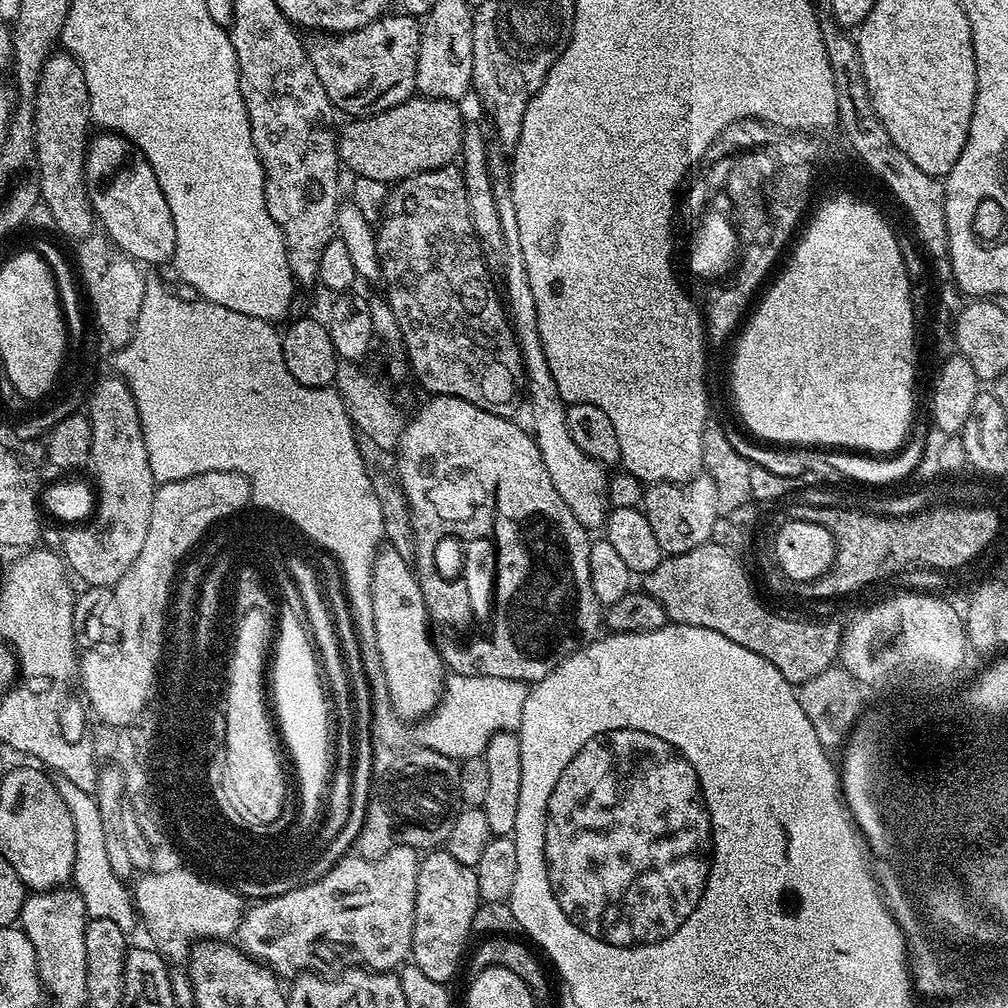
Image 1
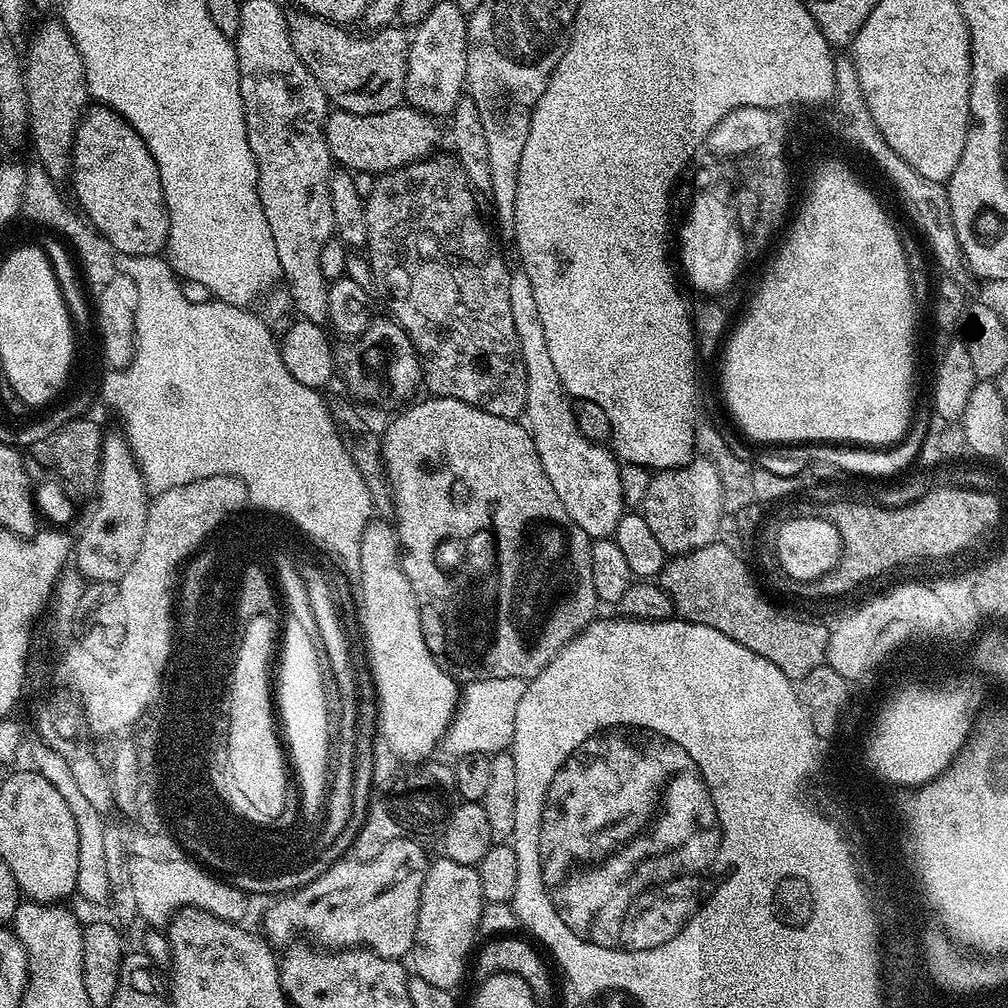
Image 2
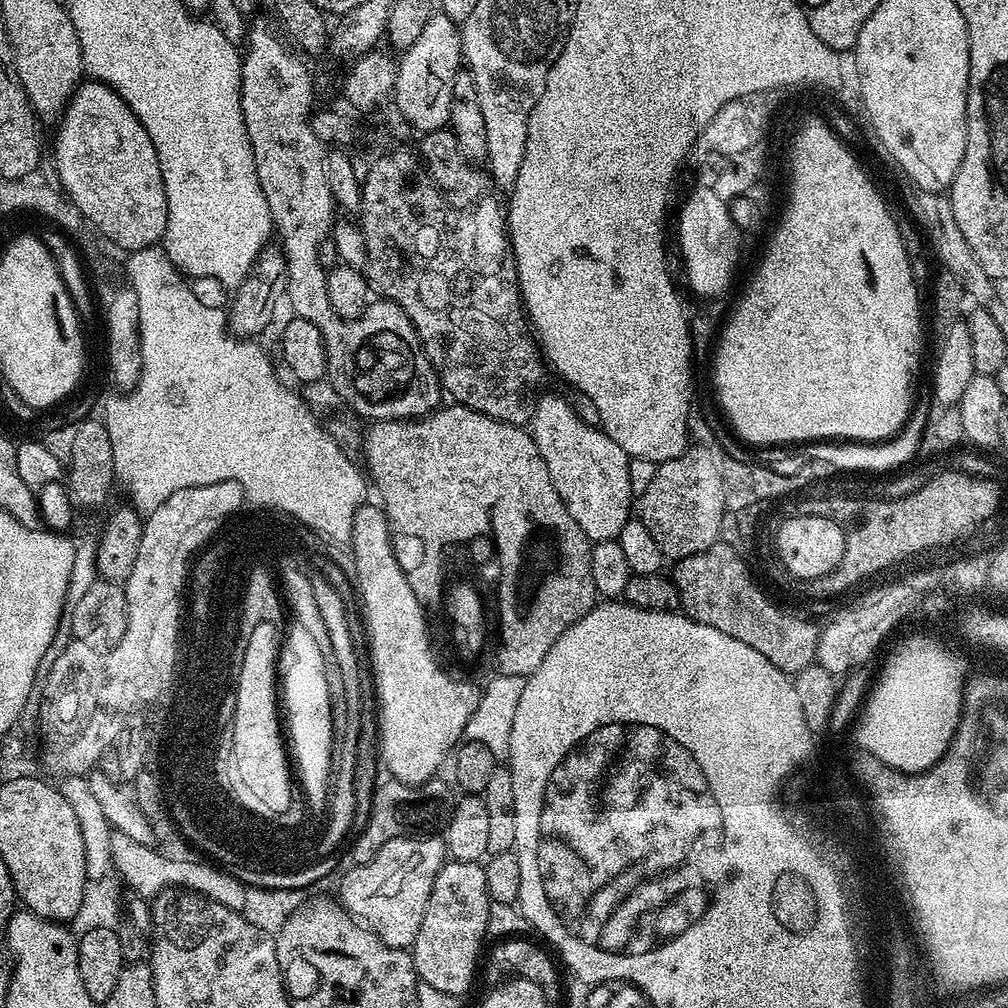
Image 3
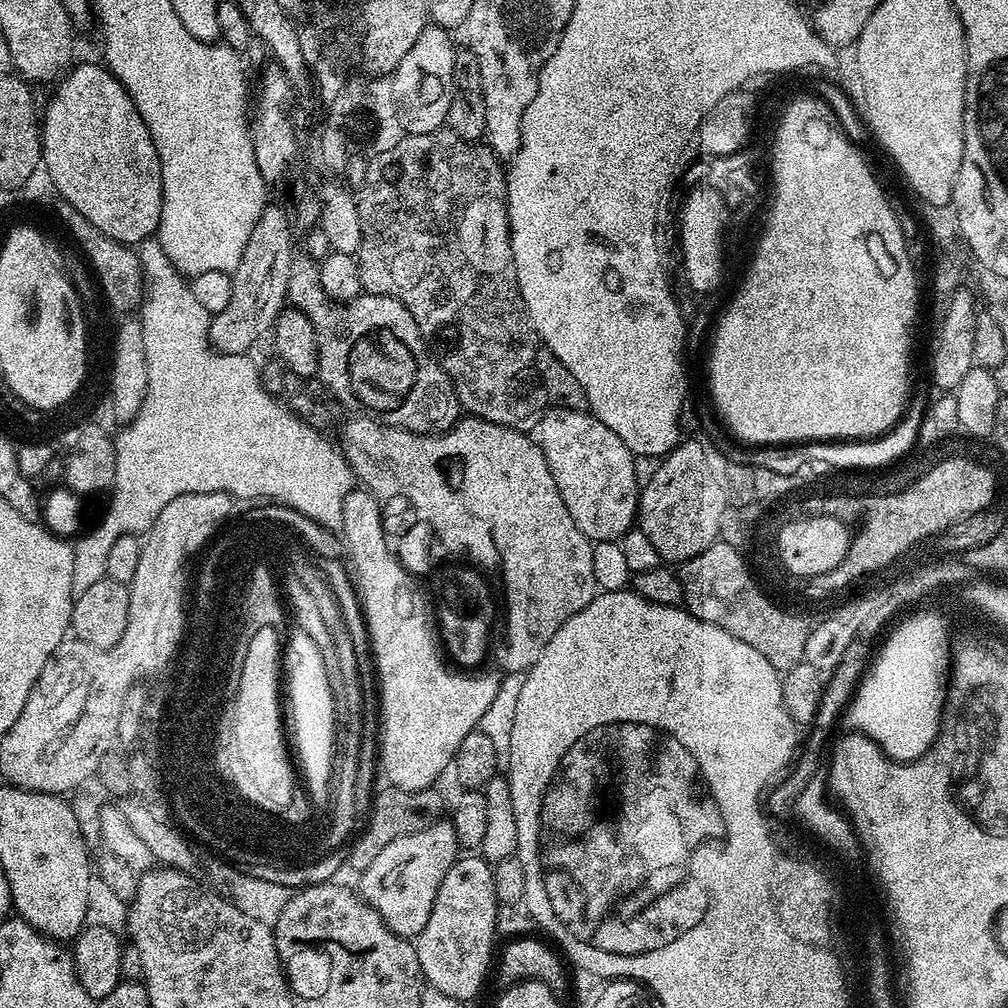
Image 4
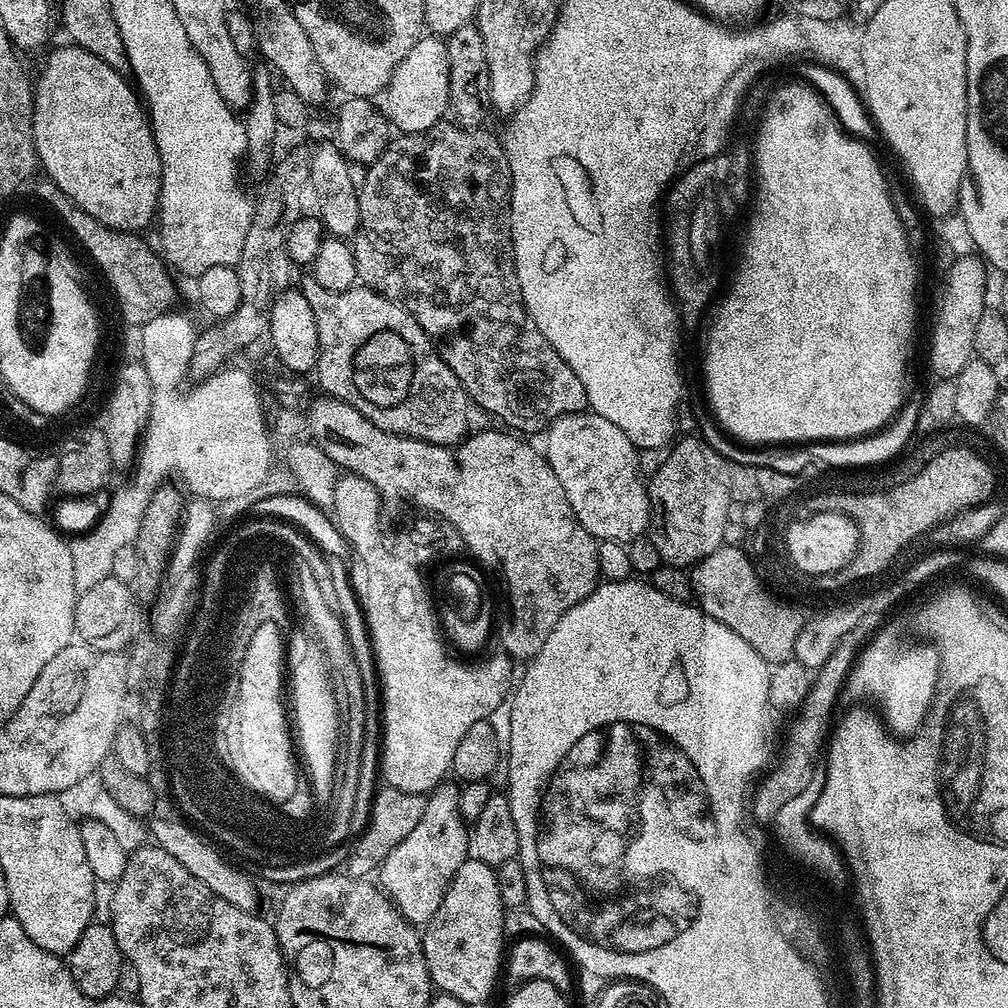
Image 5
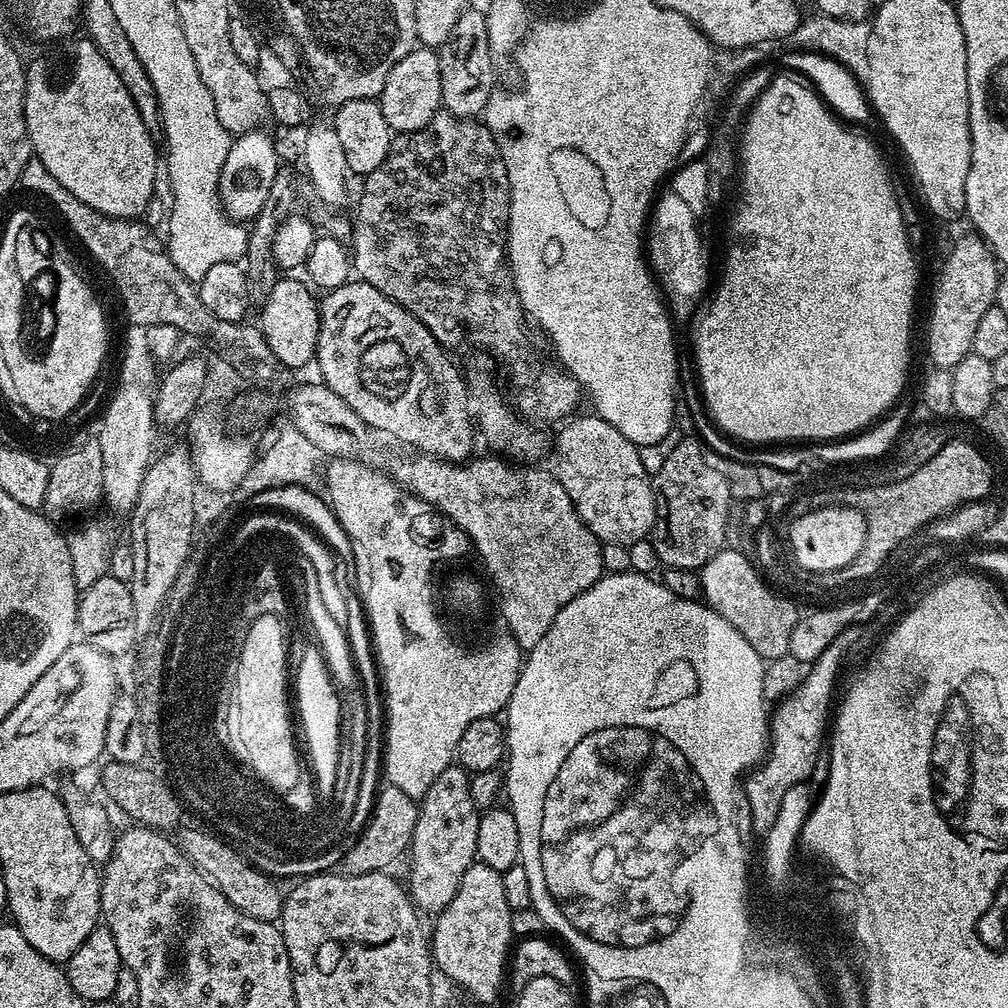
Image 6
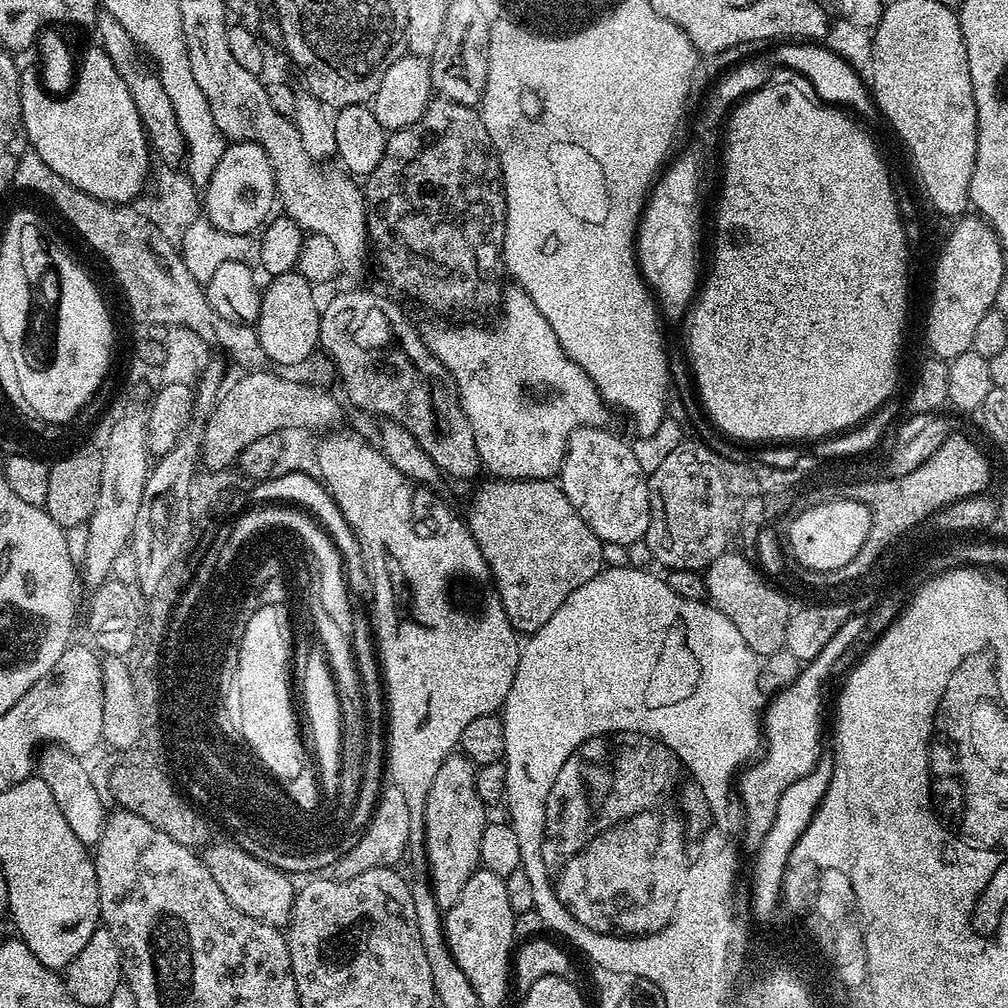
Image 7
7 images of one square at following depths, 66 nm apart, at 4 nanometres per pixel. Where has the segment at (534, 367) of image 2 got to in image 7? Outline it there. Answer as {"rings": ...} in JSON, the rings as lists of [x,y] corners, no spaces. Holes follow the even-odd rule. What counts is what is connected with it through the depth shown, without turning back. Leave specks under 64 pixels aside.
{"rings":[[[579,428],[568,436],[564,465],[560,467],[558,483],[570,498],[570,506],[594,530],[601,542],[630,544],[643,540],[650,522],[648,476],[638,466],[631,443],[603,428]]]}

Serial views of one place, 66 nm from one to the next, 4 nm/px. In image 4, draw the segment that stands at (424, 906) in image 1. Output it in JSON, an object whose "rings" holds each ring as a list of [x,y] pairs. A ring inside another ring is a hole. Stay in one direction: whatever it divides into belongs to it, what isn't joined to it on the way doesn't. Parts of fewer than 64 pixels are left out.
{"rings":[[[480,854],[461,855],[454,866],[446,870],[430,918],[426,918],[426,926],[422,926],[414,938],[420,974],[427,987],[442,990],[442,994],[450,994],[450,998],[465,1002],[471,1002],[479,994],[488,976],[488,967],[494,964],[492,943],[498,940],[497,907],[492,864]]]}

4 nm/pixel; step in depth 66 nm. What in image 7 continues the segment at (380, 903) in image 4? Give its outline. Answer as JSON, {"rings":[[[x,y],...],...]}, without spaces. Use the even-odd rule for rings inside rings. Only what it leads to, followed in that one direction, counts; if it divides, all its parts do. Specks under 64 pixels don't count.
{"rings":[[[463,754],[447,756],[424,803],[424,849],[428,852],[430,883],[442,910],[458,902],[462,886],[466,886],[476,869],[481,867],[479,847],[490,816],[484,813],[486,805],[478,798],[476,770],[477,765]]]}

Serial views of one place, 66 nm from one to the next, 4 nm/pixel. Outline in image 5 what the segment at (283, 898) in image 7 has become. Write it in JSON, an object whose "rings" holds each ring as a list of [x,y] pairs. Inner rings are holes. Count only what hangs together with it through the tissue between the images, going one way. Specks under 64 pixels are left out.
{"rings":[[[173,818],[156,820],[150,824],[150,836],[152,840],[156,839],[153,840],[155,847],[166,850],[166,854],[170,854],[170,858],[182,862],[182,866],[186,866],[186,870],[190,870],[190,874],[194,874],[194,878],[198,878],[198,882],[210,886],[210,890],[214,890],[214,894],[226,898],[226,902],[230,902],[230,906],[238,906],[238,910],[247,912],[251,912],[257,907],[255,905],[256,892],[252,889],[251,878],[246,873],[239,872],[234,865],[227,864],[222,854],[224,852],[211,839],[205,838],[199,831],[194,830],[191,823]]]}

